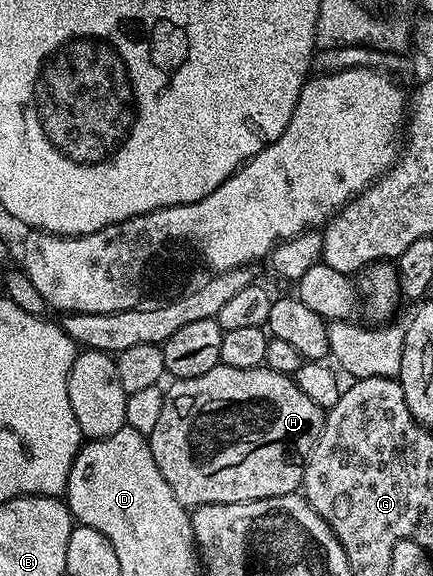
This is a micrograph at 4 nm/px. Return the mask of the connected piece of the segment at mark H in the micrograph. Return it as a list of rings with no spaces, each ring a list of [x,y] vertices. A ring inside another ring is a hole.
[[[220,363],[212,371],[204,371],[204,375],[169,383],[162,395],[164,407],[160,407],[160,420],[152,427],[148,440],[160,475],[164,475],[181,505],[244,503],[301,490],[306,461],[322,434],[324,410],[300,391],[293,377],[265,367],[241,369]]]

